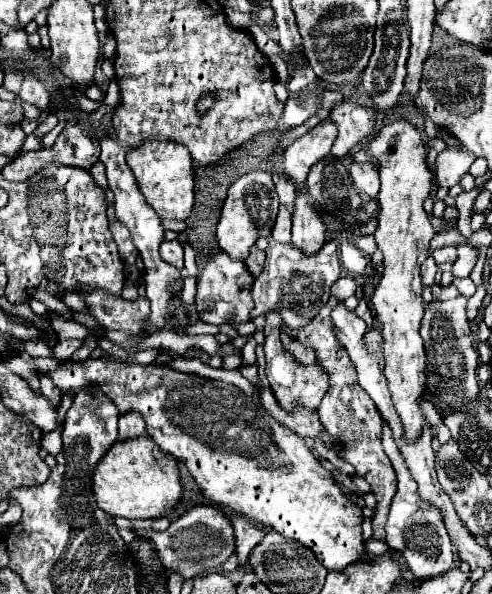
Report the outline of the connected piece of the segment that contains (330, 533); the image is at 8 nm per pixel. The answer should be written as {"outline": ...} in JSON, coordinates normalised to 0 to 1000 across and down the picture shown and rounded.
{"outline":[[[179,604],[171,611],[138,608],[126,621],[102,625],[98,635],[122,652],[126,665],[154,665],[159,658],[179,655],[187,645],[199,645],[199,652],[215,662],[224,675],[236,678],[248,695],[276,689],[293,702],[297,726],[305,729],[305,736],[325,749],[333,763],[358,769],[382,786],[423,843],[484,860],[504,874],[524,877],[528,884],[614,914],[618,921],[638,928],[646,944],[667,961],[691,961],[724,944],[744,941],[748,931],[736,907],[736,857],[691,827],[675,796],[650,783],[650,776],[622,753],[614,736],[569,715],[549,695],[541,695],[533,682],[524,682],[492,655],[390,628],[366,628],[341,618],[289,618],[272,611],[252,614],[244,608],[224,604]]]}

